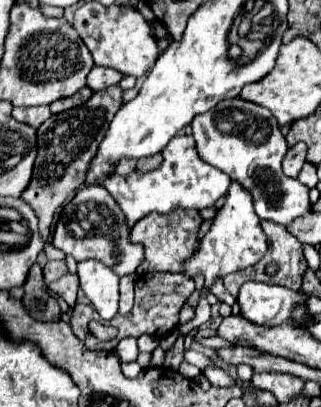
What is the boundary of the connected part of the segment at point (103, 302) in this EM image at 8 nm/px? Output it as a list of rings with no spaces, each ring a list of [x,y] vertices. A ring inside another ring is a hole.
[[[83,260],[79,264],[79,282],[103,320],[109,321],[118,313],[120,277],[109,266],[97,260]]]

